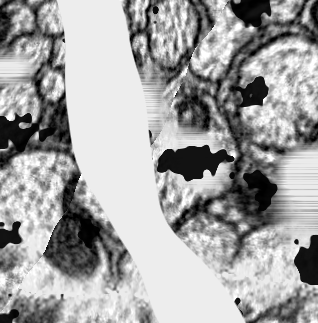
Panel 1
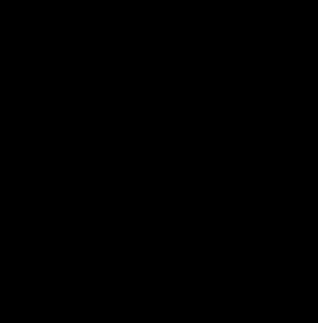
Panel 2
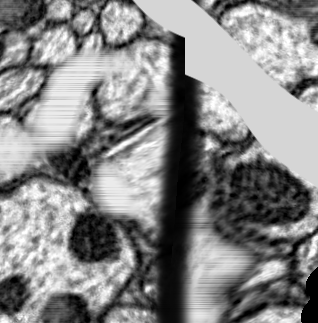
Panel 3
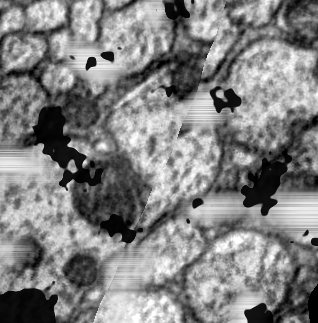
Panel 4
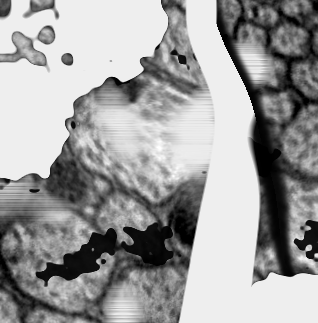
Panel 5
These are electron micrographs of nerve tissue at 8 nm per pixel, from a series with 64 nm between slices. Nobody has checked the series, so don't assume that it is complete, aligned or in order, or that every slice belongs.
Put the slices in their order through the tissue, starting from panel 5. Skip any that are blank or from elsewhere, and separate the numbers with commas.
5, 4, 1, 3

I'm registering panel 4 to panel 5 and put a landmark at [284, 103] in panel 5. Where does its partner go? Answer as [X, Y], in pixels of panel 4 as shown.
[50, 75]

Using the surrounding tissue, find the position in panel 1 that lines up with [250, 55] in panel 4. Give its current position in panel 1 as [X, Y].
[271, 54]

